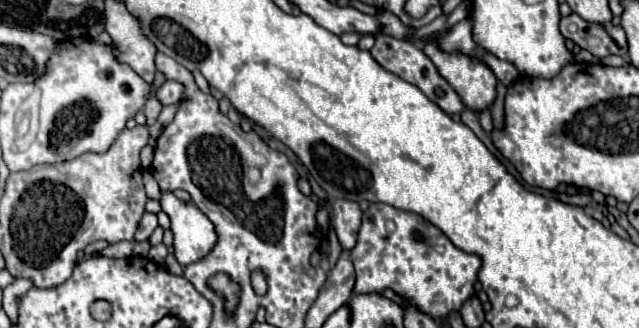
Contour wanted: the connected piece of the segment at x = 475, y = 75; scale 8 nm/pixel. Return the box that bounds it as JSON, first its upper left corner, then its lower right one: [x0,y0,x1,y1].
[424,45,496,113]

